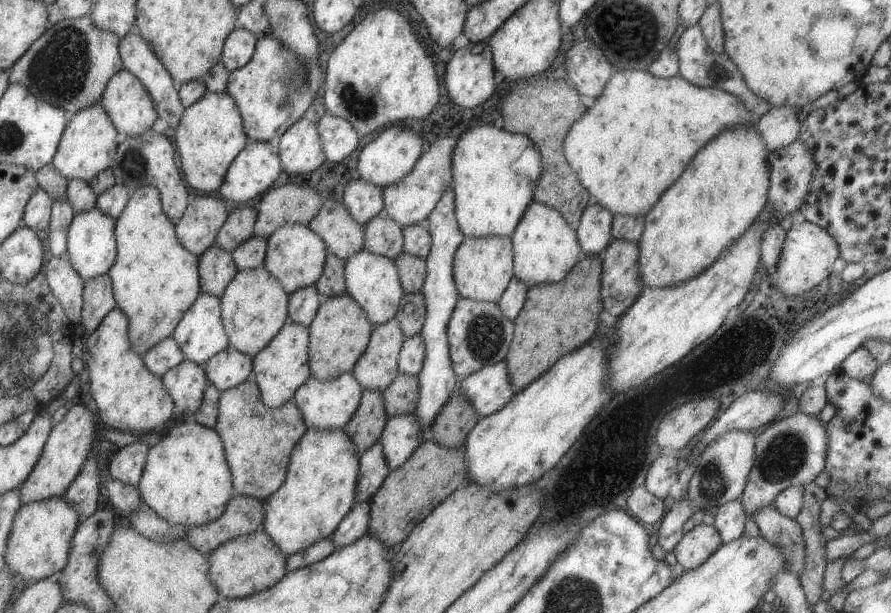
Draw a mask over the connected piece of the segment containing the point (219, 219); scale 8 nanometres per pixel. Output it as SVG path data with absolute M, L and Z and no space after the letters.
M208 193L190 194L188 206L184 214L175 222L175 233L178 240L191 252L199 257L209 246L216 244L218 229L226 222L228 210L220 198L208 196Z

